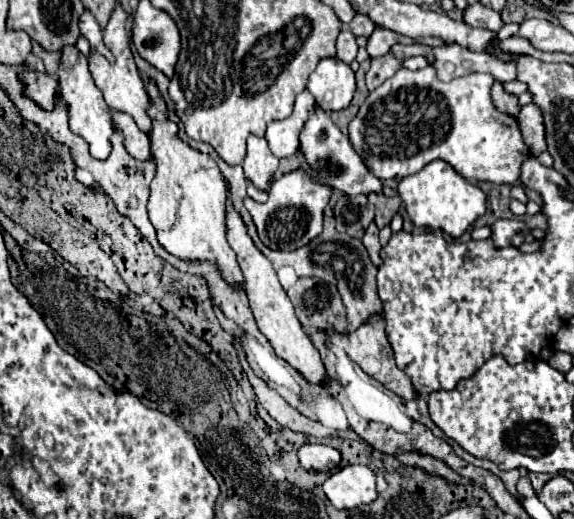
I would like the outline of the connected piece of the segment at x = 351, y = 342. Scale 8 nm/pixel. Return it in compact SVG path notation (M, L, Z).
M381 312L375 314L375 316L369 316L367 324L361 324L355 332L347 332L347 334L327 332L327 342L329 344L335 344L335 346L341 346L343 352L357 366L361 366L361 370L365 374L369 374L371 378L379 380L385 388L389 388L391 392L395 392L403 400L415 400L415 396L419 396L419 392L415 392L415 388L411 384L411 378L401 368L397 368L397 364L395 364L395 356L391 352L391 344L389 344L387 334L385 334L385 318L383 318Z

